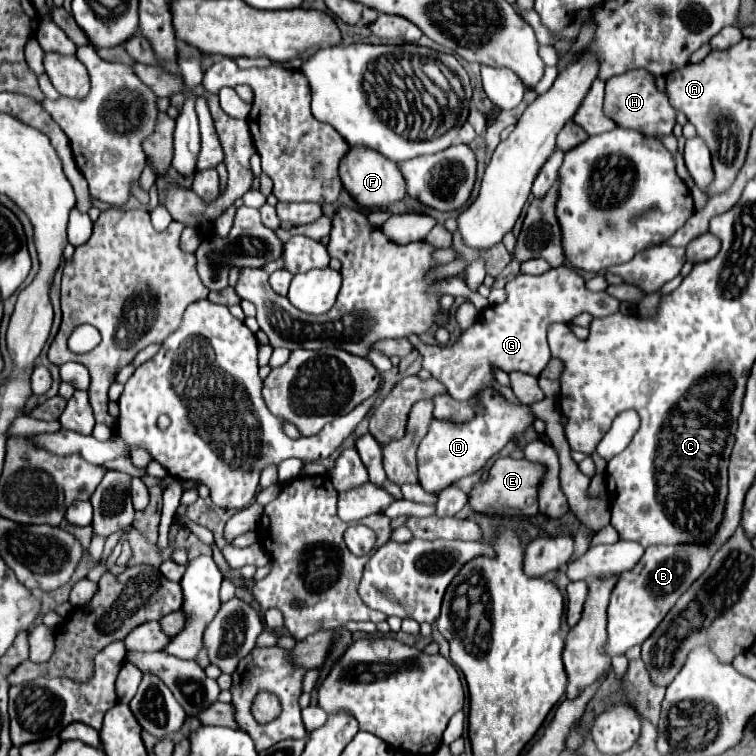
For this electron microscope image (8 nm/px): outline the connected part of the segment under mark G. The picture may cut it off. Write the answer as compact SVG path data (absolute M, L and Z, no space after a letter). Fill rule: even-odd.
M567 266L549 270L541 276L521 274L515 284L507 284L507 300L501 306L487 306L477 322L463 330L455 344L439 348L421 344L423 368L431 372L433 378L443 382L449 394L457 400L467 400L479 390L487 390L495 384L493 366L503 372L525 372L539 376L541 370L551 360L547 346L547 328L553 322L569 322L581 312L589 312L595 318L603 318L619 312L619 300L611 298L607 292L589 292L585 280Z

